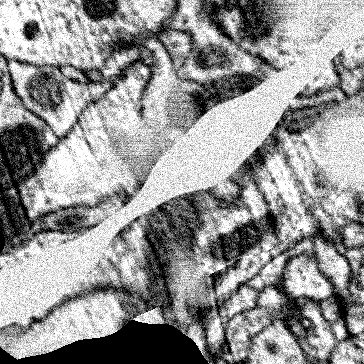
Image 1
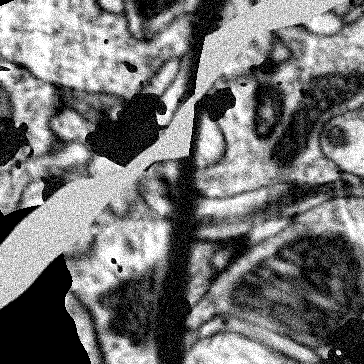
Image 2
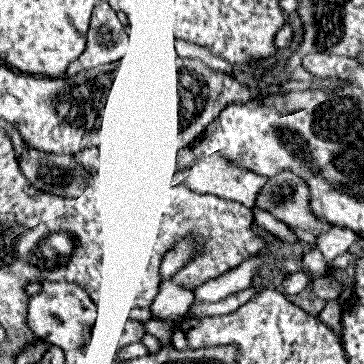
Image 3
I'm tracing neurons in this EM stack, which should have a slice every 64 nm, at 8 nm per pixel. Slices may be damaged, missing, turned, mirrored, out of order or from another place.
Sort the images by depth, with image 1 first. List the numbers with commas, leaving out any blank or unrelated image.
1, 2, 3

